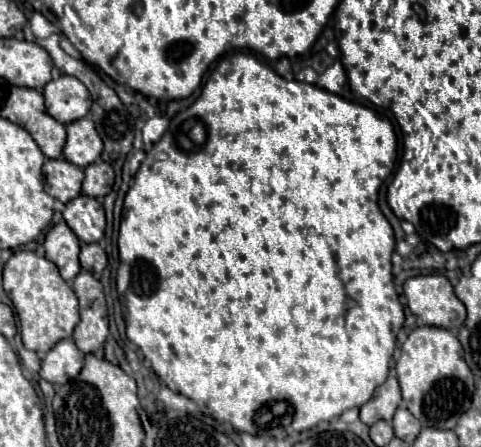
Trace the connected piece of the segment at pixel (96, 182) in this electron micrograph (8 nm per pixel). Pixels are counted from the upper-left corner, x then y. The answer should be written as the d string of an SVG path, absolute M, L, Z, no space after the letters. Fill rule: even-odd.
M96 160L94 164L86 166L84 170L86 178L82 184L82 192L92 196L92 198L104 198L114 182L114 170L108 162L104 160Z

